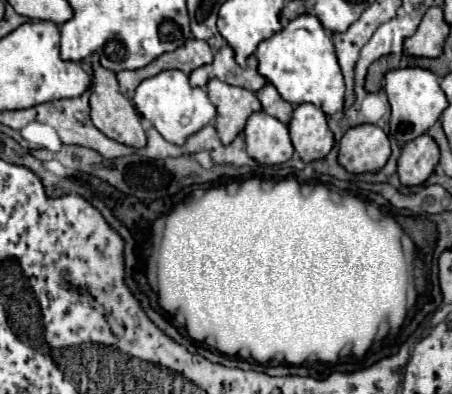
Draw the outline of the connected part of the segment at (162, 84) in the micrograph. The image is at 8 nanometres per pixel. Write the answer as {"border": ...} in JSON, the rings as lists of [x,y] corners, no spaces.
{"border":[[[172,69],[172,71],[162,71],[154,77],[144,79],[136,91],[134,91],[134,107],[142,117],[152,121],[156,131],[170,143],[182,145],[186,137],[192,133],[198,133],[202,127],[210,125],[210,121],[216,117],[216,107],[210,103],[208,93],[200,87],[192,87],[188,83],[188,75]]]}

